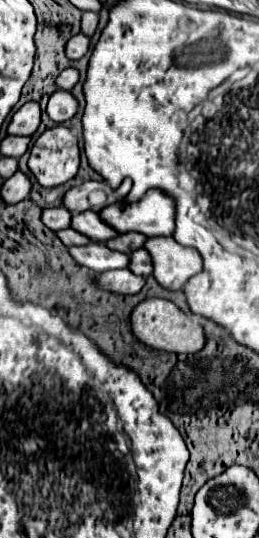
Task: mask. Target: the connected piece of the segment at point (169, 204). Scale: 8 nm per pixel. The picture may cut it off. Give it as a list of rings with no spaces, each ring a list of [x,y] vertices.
[[[151,189],[139,203],[131,203],[123,211],[117,203],[107,205],[99,211],[99,217],[117,233],[137,231],[145,237],[165,237],[175,229],[175,201],[159,189]]]

